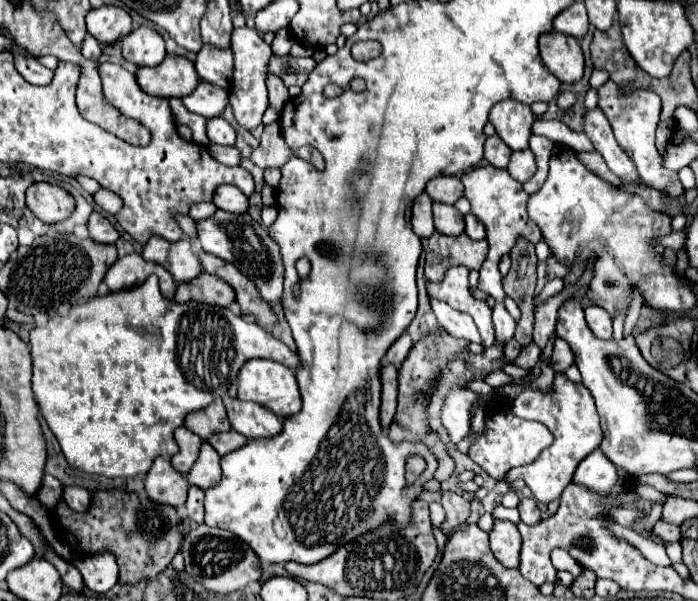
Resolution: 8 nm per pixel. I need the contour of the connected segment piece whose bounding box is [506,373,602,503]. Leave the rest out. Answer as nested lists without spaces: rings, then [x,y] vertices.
[[[556,373],[552,391],[524,391],[512,401],[512,413],[522,419],[532,419],[544,423],[552,435],[554,441],[548,449],[544,449],[538,459],[526,467],[516,467],[506,475],[506,481],[512,483],[516,479],[524,479],[526,485],[532,489],[532,495],[540,503],[550,503],[558,499],[564,491],[564,487],[572,481],[572,475],[578,467],[578,463],[588,457],[602,439],[600,419],[594,407],[594,399],[590,391],[582,383],[572,383],[564,373]]]

